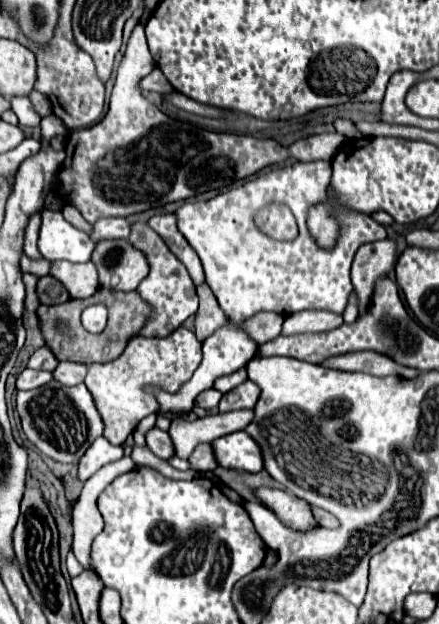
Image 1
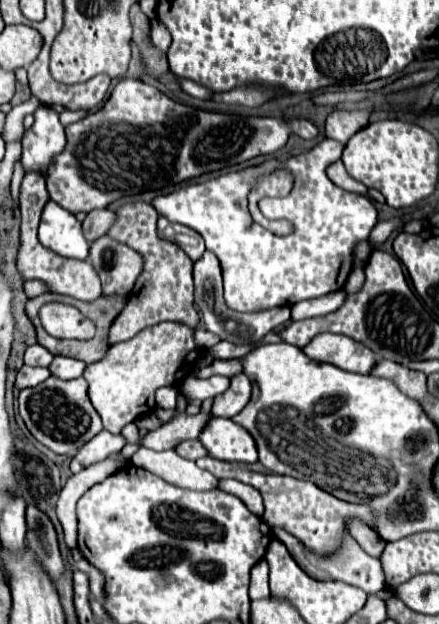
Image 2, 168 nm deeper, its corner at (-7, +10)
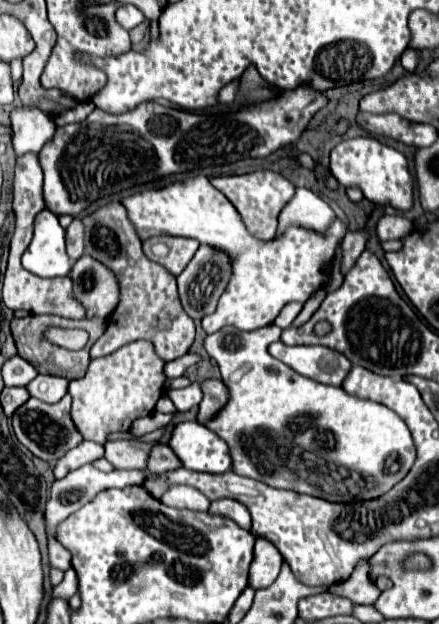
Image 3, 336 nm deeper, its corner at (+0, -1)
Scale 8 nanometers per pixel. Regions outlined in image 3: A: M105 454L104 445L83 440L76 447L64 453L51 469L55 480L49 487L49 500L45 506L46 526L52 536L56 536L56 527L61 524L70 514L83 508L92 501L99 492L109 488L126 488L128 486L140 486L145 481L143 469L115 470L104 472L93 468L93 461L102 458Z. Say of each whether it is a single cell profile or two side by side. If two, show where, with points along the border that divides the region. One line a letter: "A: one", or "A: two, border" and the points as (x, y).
A: two, border (91, 463), (71, 469), (56, 479)

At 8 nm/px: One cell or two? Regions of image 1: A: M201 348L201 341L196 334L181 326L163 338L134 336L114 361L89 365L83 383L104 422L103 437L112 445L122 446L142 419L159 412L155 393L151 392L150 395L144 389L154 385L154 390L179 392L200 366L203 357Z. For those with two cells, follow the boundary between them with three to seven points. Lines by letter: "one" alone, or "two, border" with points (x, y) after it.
A: one

